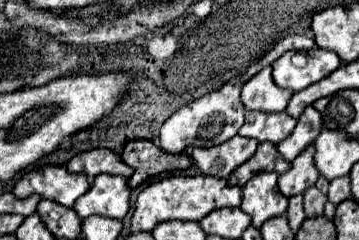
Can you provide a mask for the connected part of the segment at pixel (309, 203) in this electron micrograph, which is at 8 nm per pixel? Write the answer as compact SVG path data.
M310 187L304 191L304 213L308 219L312 217L320 217L324 215L324 203L326 203L326 195L320 193L316 187Z

